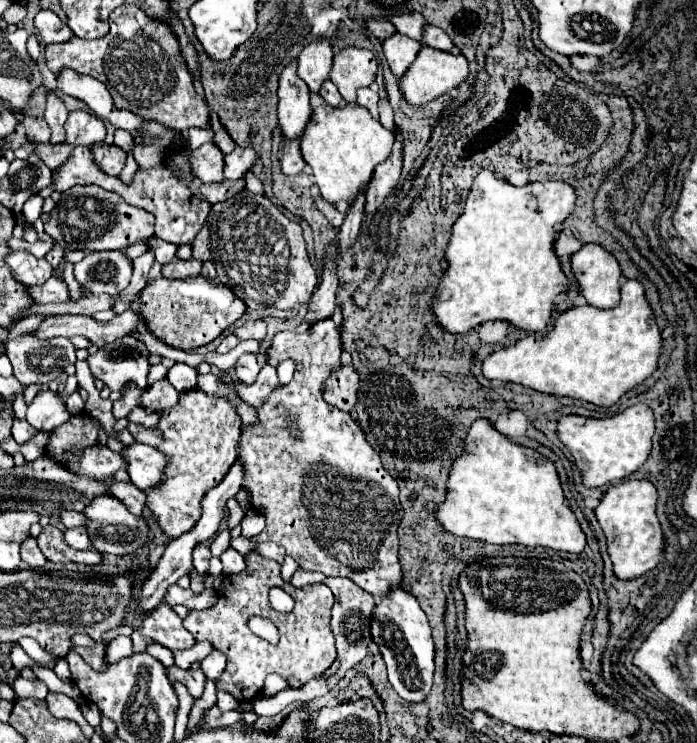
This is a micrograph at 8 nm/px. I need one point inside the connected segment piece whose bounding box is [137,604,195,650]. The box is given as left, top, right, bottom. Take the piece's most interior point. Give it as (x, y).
(163, 626)

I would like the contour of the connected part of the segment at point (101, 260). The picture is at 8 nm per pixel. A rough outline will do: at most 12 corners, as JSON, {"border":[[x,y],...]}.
{"border":[[121,250],[85,252],[75,278],[93,294],[115,296],[131,280]]}

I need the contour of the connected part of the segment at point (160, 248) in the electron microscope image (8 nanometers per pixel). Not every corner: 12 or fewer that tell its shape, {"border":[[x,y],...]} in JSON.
{"border":[[147,238],[155,260],[167,264],[175,260],[177,246],[159,238]]}

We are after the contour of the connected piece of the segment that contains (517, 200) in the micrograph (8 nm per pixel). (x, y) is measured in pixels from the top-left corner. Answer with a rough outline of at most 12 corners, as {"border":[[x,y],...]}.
{"border":[[479,172],[431,312],[543,332],[569,288],[565,182]]}

